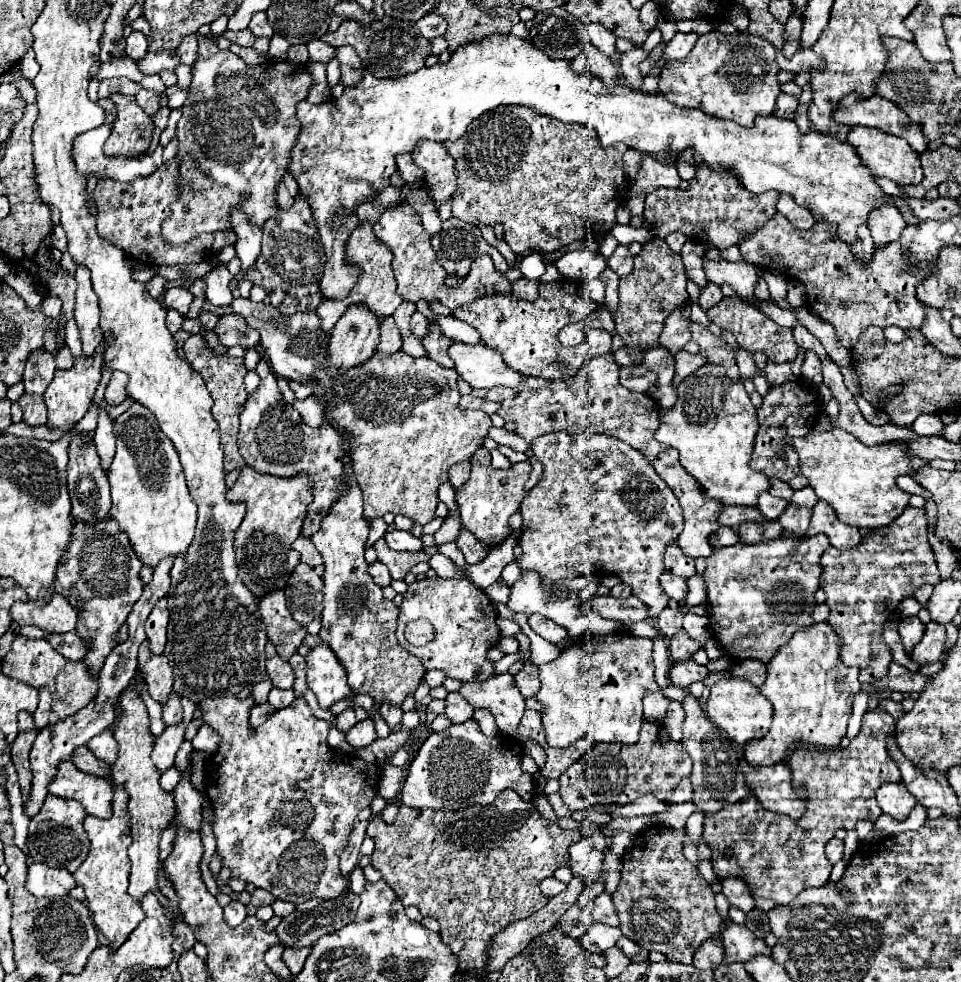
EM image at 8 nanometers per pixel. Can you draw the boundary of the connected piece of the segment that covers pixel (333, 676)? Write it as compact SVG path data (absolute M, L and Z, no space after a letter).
M324 642L318 644L310 654L306 656L306 676L308 686L316 694L320 708L328 710L332 704L340 700L350 700L356 692L348 686L346 670L332 652L330 646Z

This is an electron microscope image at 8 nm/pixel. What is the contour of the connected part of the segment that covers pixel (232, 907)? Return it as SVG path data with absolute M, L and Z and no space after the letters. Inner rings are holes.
M232 900L228 906L224 906L224 920L230 926L238 926L244 918L246 918L246 906L244 904Z

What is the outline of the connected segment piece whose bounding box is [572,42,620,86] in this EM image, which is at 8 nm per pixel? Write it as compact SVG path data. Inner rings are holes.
M586 42L582 48L582 54L572 60L572 70L594 74L594 76L602 78L608 86L614 86L620 78L618 68L592 42Z

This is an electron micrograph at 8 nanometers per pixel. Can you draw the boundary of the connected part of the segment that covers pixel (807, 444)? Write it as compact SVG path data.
M812 430L808 436L792 438L790 442L800 456L800 472L810 480L816 496L836 508L842 522L858 528L890 526L890 522L894 522L894 518L909 505L909 494L896 486L896 478L914 476L928 466L928 460L912 456L904 442L864 446L844 430Z

